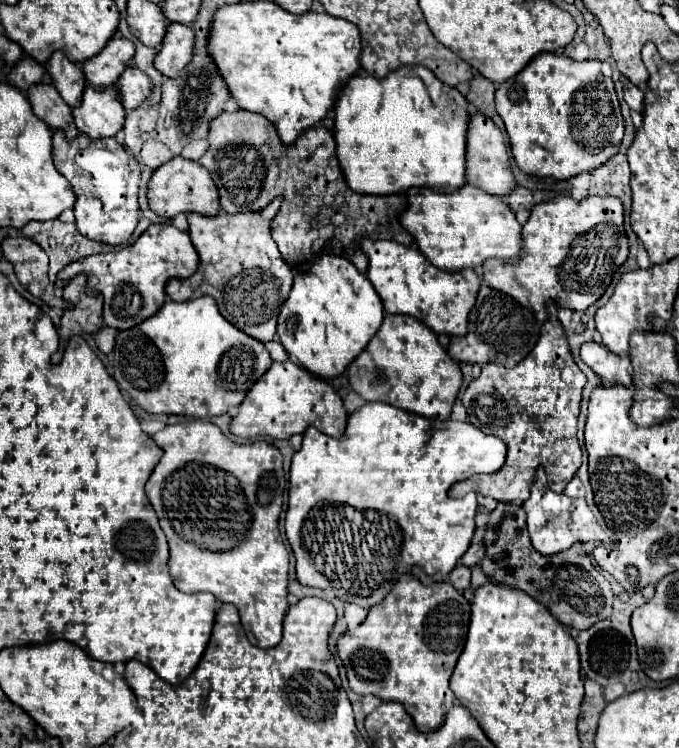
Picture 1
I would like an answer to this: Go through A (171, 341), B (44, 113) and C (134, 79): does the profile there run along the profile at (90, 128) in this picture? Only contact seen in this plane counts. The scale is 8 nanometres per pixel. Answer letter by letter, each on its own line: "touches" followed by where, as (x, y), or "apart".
A: apart
B: touches (74, 122)
C: touches (120, 99)

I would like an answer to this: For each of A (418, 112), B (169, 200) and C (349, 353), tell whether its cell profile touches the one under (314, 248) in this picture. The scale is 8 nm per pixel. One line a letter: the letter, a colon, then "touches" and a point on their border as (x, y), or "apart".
A: touches (345, 179)
B: touches (213, 183)
C: touches (332, 254)

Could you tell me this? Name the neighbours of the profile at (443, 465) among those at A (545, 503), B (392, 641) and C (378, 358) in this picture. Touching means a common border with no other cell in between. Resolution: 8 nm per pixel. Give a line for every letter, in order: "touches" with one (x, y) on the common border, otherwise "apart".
A: apart
B: touches (417, 580)
C: touches (407, 410)

